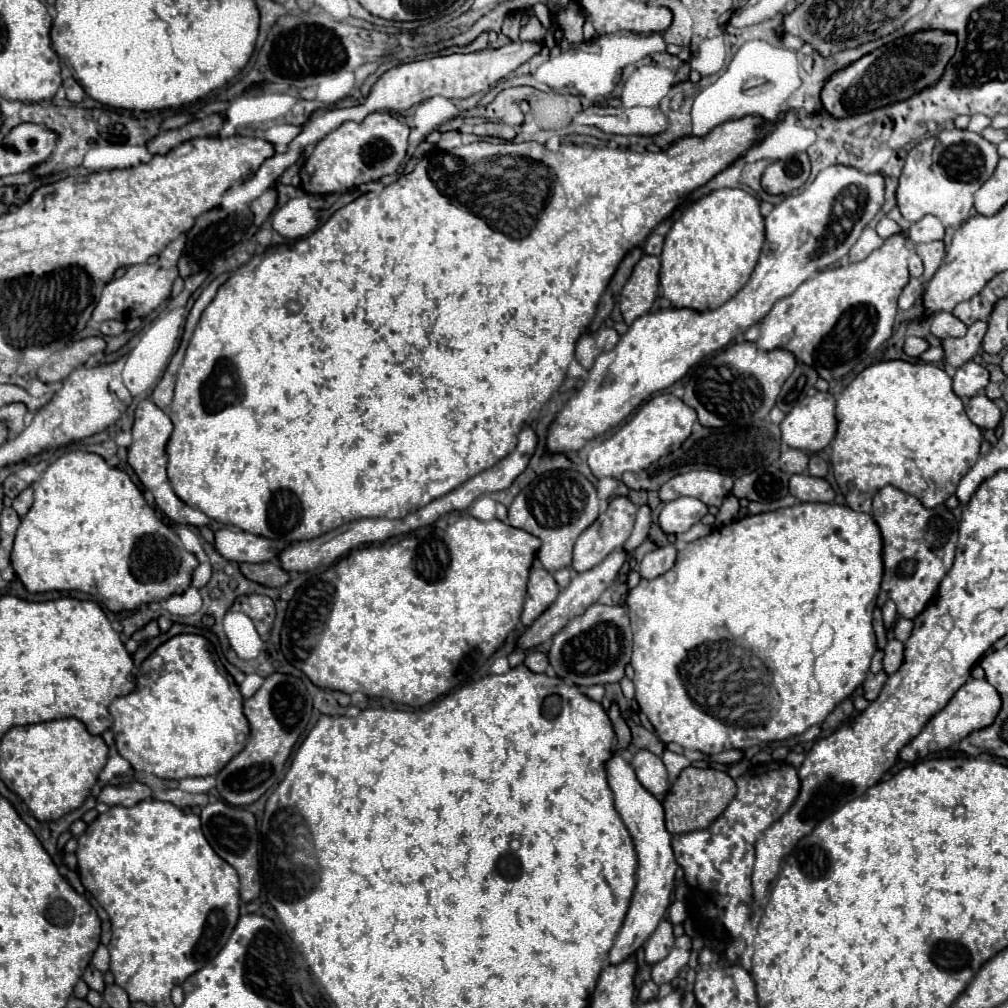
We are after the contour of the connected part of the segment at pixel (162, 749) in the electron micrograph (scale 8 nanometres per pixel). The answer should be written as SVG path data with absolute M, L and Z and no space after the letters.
M179 634L159 646L141 664L137 672L137 688L123 698L115 698L109 710L119 754L129 760L133 770L165 780L217 776L217 772L243 750L249 738L249 722L243 716L243 696L239 694L239 686L215 664L207 640L195 634Z

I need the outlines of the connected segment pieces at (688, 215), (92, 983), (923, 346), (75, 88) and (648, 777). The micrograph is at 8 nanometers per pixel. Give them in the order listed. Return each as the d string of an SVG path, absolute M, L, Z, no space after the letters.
M721 188L687 208L665 236L659 284L671 308L717 310L749 280L763 246L759 200L741 188Z
M89 966L89 968L85 970L85 974L83 974L83 980L89 984L91 990L97 990L99 994L103 994L103 990L105 990L105 982L103 982L103 974L101 974L97 968Z
M907 338L903 350L905 350L907 356L913 356L913 358L915 358L915 356L919 356L923 350L927 350L927 342L925 342L923 338Z
M65 78L65 82L63 82L63 88L65 88L65 92L67 92L67 100L71 100L73 104L79 104L79 102L83 102L83 98L85 98L85 92L83 92L83 88L81 88L81 84L75 80L75 78Z
M639 750L633 760L631 760L635 772L637 772L637 780L653 794L653 796L661 796L667 792L669 788L669 776L667 776L667 768L663 764L663 760L659 756L655 756L649 750Z

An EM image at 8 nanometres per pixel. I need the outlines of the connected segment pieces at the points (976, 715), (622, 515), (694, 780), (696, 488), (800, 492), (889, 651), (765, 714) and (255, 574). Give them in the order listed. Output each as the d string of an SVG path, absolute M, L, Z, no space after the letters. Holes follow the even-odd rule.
M967 680L957 692L955 696L951 698L951 702L941 710L937 712L929 722L927 726L921 730L921 734L917 738L913 738L903 750L901 750L901 760L909 762L909 764L915 764L915 762L921 762L925 760L931 752L935 750L945 750L953 744L957 744L959 740L963 740L965 736L969 736L971 732L975 730L983 730L987 726L991 726L999 714L999 708L1001 708L1001 696L999 692L987 682L987 680Z
M615 498L613 502L609 502L609 508L605 510L605 514L601 514L575 542L573 548L573 570L575 572L587 572L593 566L597 566L599 562L603 562L613 550L621 548L625 544L625 540L631 536L633 524L635 524L635 514L637 514L637 506L629 500L629 498Z
M693 766L685 768L663 798L667 830L671 834L685 834L685 832L709 828L725 812L725 808L735 796L735 790L737 790L735 782L727 772L719 772L711 768L693 768Z
M693 470L687 474L677 474L665 482L659 488L659 498L661 502L671 502L679 496L691 496L707 506L721 506L721 502L731 494L731 488L731 476L709 470Z
M809 474L791 476L789 492L799 502L833 502L833 498L835 498L835 492L827 480L813 478Z
M891 638L889 644L885 646L885 656L883 656L883 672L889 676L893 674L901 664L903 664L903 642Z
M795 504L791 508L747 516L733 524L715 528L707 538L699 538L687 544L687 548L679 552L675 566L667 574L655 580L641 580L641 584L629 592L625 610L633 631L631 665L635 668L635 698L643 714L655 726L657 736L663 742L675 742L687 750L719 754L729 748L747 750L759 744L759 740L779 742L803 734L815 724L821 724L835 706L839 706L855 692L857 686L865 682L871 659L877 650L871 616L883 576L881 548L883 542L879 528L869 514L855 512L849 506L839 504ZM745 672L757 672L757 680L745 680Z
M263 562L263 564L241 564L241 574L247 580L253 580L257 584L275 588L275 586L283 586L289 580L289 574L285 570L281 570L279 562Z

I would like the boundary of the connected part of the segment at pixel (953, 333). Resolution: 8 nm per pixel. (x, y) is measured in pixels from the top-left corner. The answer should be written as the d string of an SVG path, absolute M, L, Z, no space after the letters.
M939 312L935 314L933 322L931 322L931 334L937 336L937 338L959 338L967 332L967 326L955 318L953 314L949 312Z

